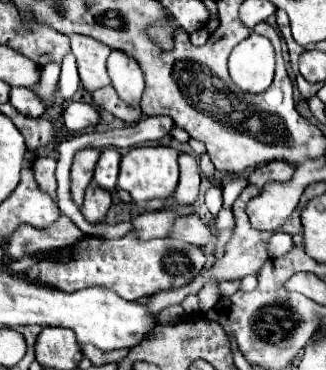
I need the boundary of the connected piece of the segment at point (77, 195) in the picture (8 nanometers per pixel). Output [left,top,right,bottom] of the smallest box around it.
[72,147,100,205]

